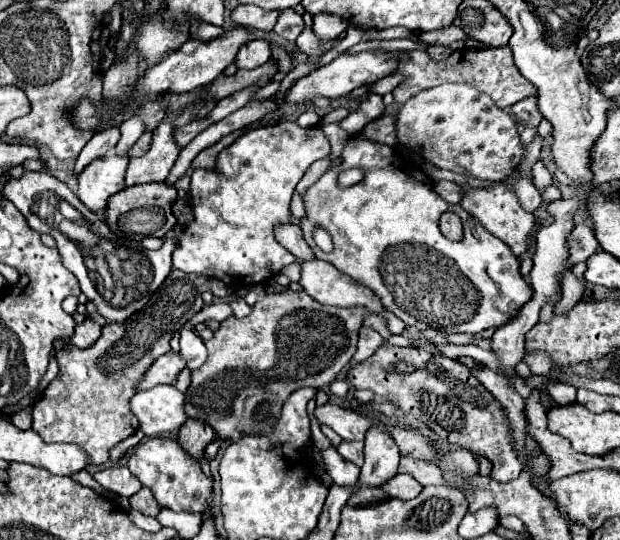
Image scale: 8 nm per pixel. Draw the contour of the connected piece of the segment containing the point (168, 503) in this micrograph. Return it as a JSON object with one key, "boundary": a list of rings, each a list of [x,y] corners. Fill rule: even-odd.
{"boundary":[[[154,437],[142,443],[134,455],[128,459],[128,469],[138,477],[142,485],[146,485],[160,507],[168,507],[172,511],[190,511],[190,513],[204,513],[210,507],[214,489],[214,479],[204,475],[200,469],[200,461],[190,457],[176,439],[170,437]]]}

